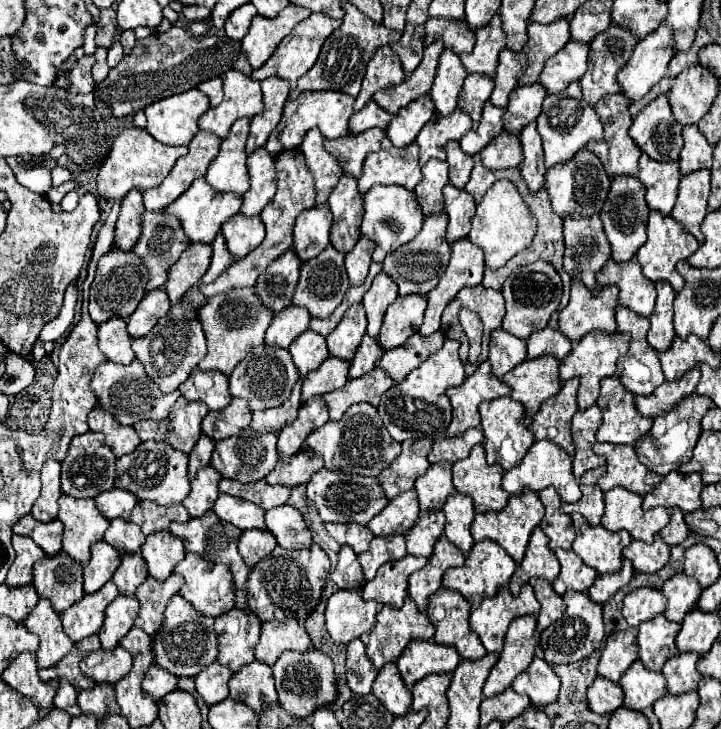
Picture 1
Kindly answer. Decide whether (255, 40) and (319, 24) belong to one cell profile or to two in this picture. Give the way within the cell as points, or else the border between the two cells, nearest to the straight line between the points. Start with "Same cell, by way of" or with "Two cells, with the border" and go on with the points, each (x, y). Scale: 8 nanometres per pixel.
Two cells, with the border (255, 70), (260, 69), (270, 59), (276, 52), (278, 45), (293, 31), (293, 28), (298, 23), (310, 17), (311, 12)

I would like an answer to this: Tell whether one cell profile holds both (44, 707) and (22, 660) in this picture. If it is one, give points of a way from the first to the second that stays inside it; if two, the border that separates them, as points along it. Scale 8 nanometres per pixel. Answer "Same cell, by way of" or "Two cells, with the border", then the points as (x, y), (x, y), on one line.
Same cell, by way of (44, 704)

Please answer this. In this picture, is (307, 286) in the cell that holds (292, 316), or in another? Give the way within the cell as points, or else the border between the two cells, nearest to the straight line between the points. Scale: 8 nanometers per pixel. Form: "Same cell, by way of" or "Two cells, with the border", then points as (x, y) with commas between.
Two cells, with the border (293, 304), (301, 308), (305, 307), (305, 310), (308, 310), (309, 314), (313, 318)

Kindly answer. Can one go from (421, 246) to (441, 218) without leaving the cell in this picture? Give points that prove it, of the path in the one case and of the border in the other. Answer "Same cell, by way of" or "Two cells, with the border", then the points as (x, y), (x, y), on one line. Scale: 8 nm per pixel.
Same cell, by way of (432, 233)

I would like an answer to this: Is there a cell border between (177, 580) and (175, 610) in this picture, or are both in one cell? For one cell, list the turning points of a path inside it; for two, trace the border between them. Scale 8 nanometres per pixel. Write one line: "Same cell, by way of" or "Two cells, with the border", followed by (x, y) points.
Two cells, with the border (153, 636), (158, 633), (162, 626), (164, 611), (168, 601), (174, 595), (179, 594)

